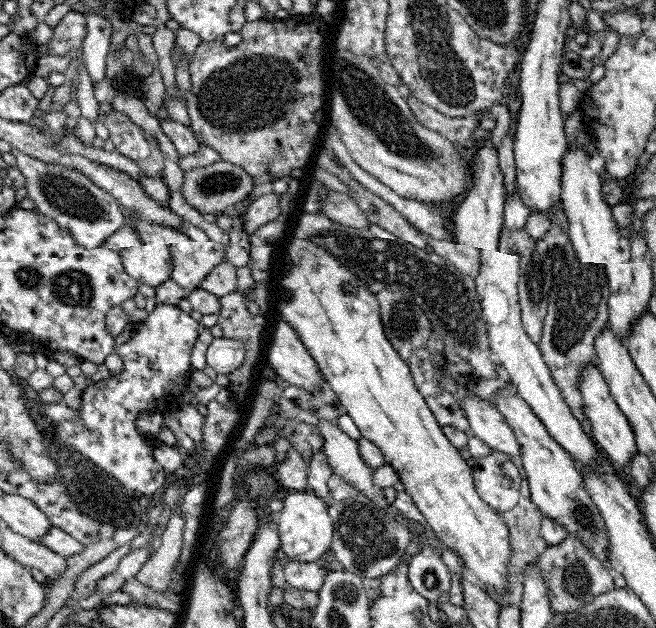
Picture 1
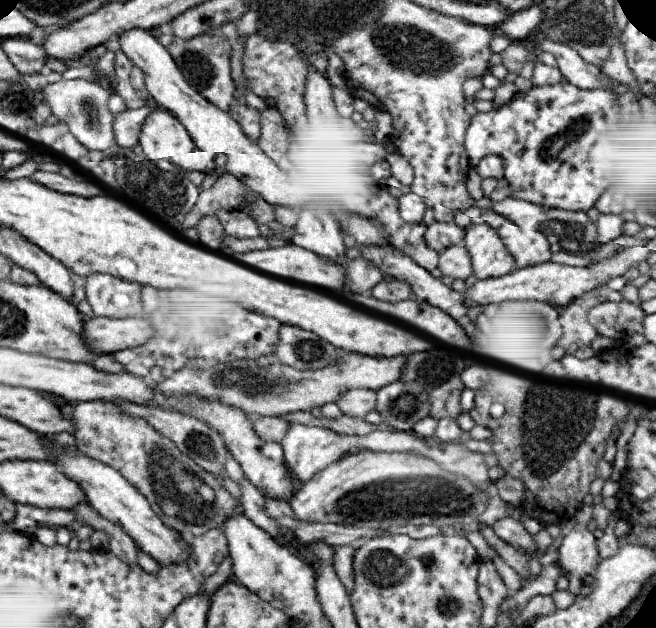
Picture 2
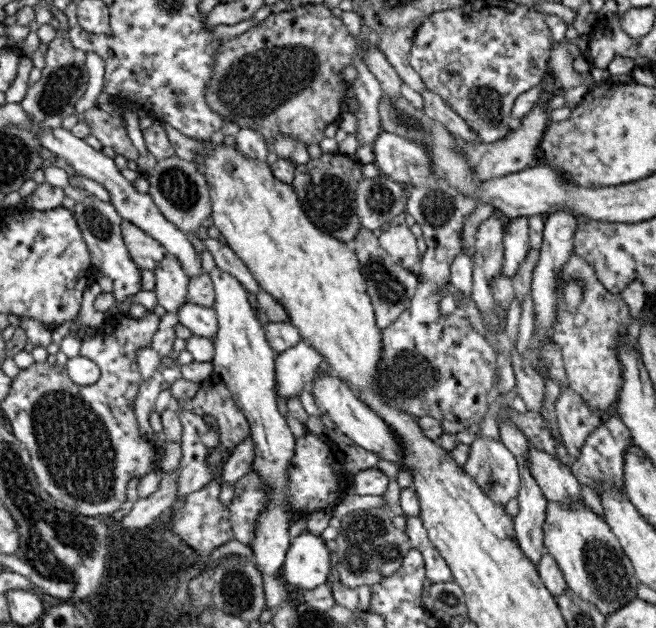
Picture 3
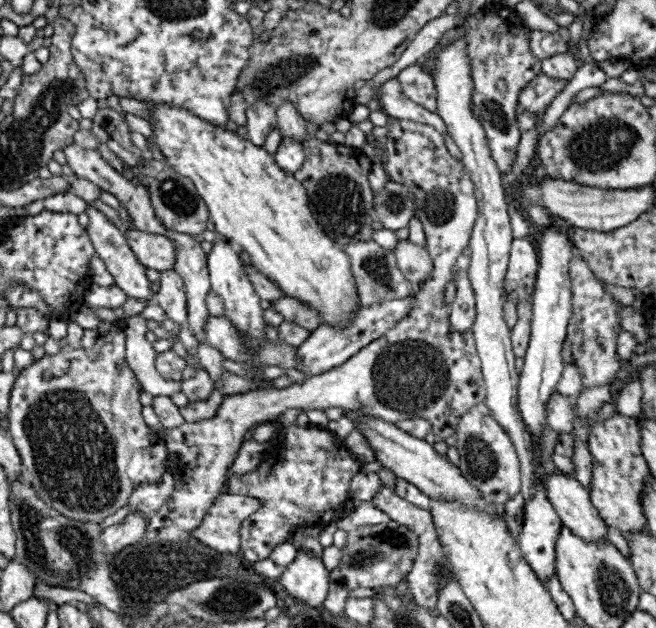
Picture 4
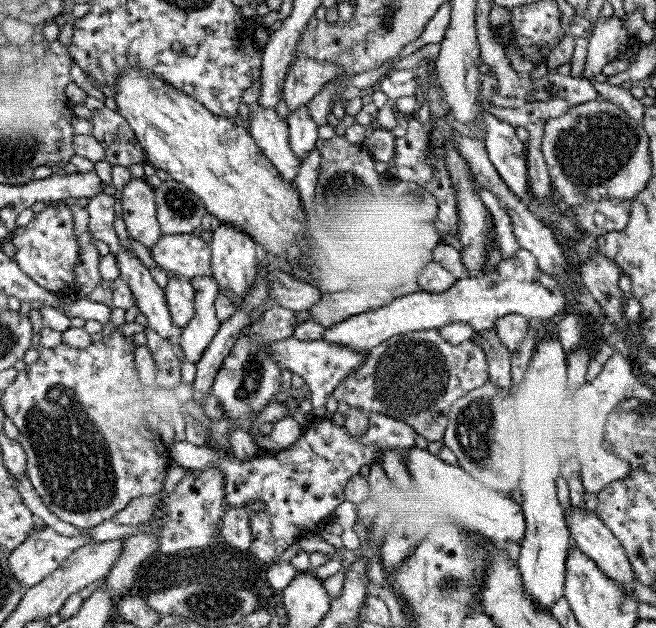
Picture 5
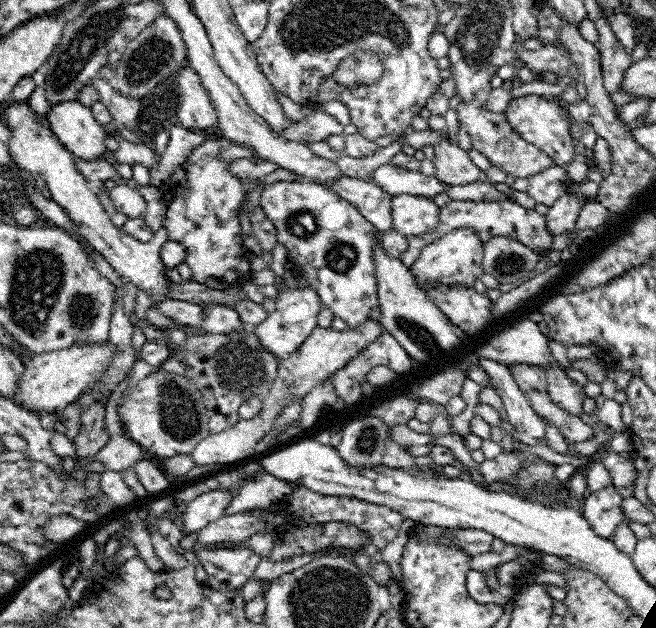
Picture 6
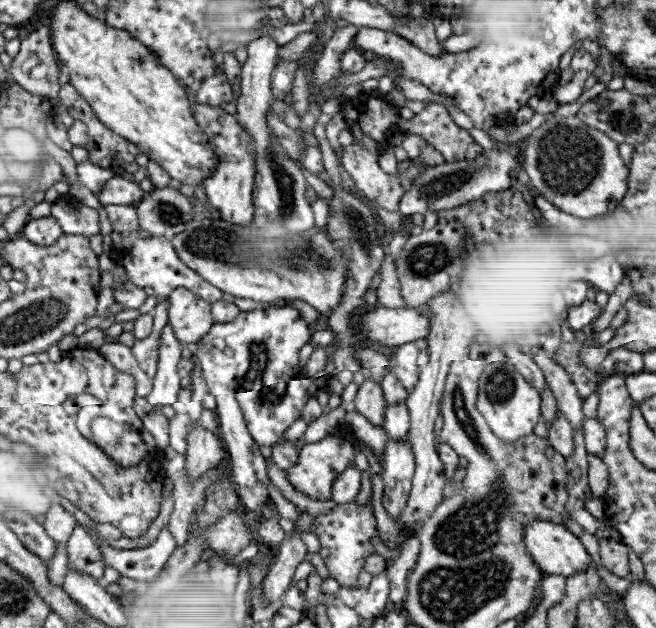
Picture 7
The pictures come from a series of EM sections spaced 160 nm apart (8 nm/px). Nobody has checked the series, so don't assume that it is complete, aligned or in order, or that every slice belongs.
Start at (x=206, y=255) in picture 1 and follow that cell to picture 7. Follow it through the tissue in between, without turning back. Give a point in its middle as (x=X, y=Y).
(x=190, y=318)

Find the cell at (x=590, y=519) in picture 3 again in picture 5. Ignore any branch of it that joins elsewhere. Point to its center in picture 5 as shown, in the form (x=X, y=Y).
(x=607, y=616)

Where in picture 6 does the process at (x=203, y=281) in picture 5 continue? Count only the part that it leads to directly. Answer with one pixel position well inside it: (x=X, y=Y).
(x=374, y=204)

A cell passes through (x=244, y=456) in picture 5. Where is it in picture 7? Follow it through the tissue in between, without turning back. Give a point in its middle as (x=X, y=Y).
(x=250, y=366)

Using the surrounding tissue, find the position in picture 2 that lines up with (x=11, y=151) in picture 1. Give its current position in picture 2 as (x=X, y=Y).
(x=654, y=226)

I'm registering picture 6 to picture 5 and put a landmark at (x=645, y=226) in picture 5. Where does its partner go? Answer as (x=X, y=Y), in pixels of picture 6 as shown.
(x=237, y=622)

